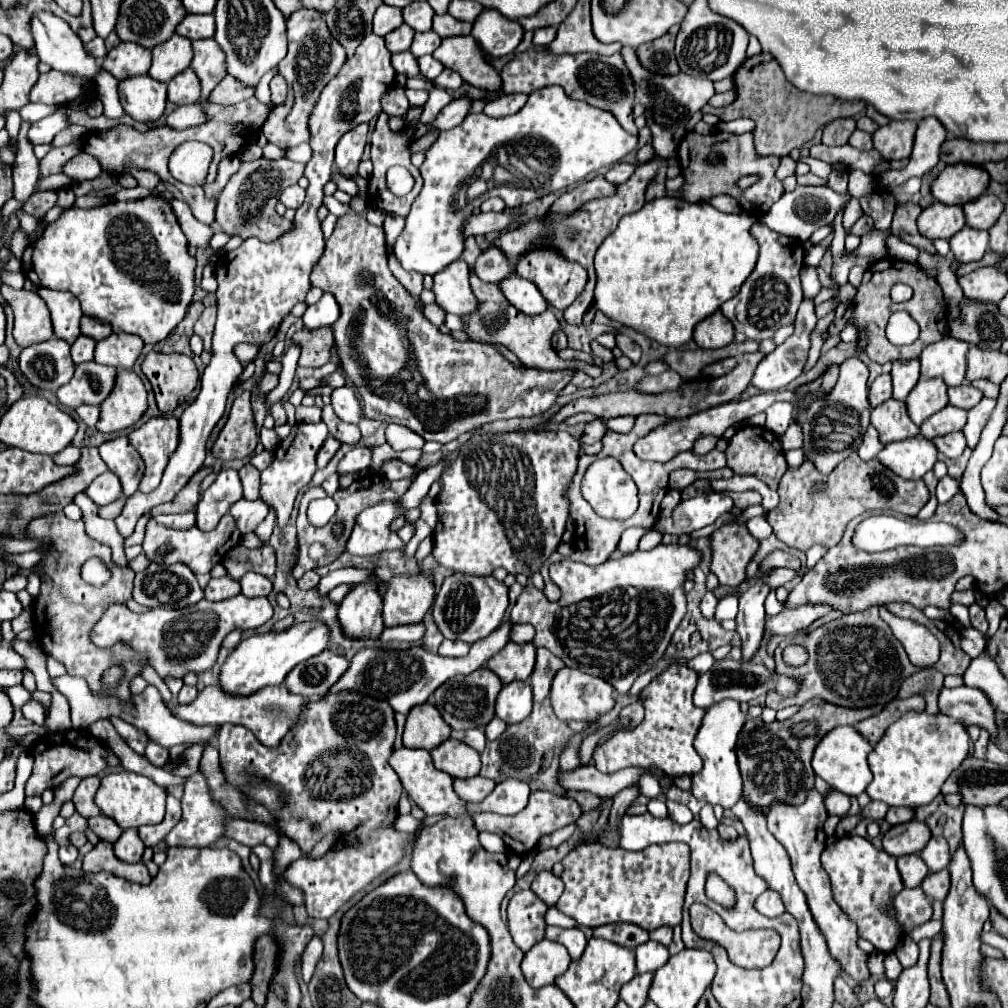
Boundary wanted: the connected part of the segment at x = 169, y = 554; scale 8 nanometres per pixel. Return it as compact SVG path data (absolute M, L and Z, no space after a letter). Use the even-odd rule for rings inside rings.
M230 514L222 516L222 520L218 522L218 526L210 532L204 532L200 528L188 528L188 530L172 530L172 528L164 528L162 524L158 524L154 518L148 522L146 526L146 538L142 542L144 554L150 562L156 564L176 564L176 562L184 562L192 568L192 572L196 574L206 574L212 570L214 564L222 562L222 558L226 556L228 550L232 550L236 544L240 544L240 530L236 528L236 522L232 520Z

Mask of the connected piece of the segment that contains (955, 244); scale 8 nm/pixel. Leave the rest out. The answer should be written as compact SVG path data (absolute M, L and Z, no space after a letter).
M964 226L956 236L950 238L950 250L962 264L980 260L988 250L988 232Z

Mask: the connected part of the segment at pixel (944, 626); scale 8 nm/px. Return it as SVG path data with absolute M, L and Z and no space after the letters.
M910 606L910 618L914 622L922 622L926 628L934 628L934 636L940 642L940 660L934 664L934 668L942 674L964 674L970 664L970 656L960 648L960 632L956 626L950 626L950 622L944 620L928 620L922 610L914 606Z

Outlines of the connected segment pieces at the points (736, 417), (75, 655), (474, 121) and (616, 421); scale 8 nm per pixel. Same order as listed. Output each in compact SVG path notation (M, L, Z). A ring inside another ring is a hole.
M780 390L780 392L760 392L752 398L746 398L746 400L734 400L734 402L728 402L728 404L720 404L716 408L708 408L704 412L698 412L698 414L692 414L688 418L672 418L668 420L668 424L662 424L660 428L654 428L650 434L646 434L644 438L640 438L636 444L634 444L634 452L636 456L644 458L644 460L654 460L654 462L668 462L672 456L676 456L676 452L686 452L686 450L692 450L694 442L700 438L700 436L706 436L706 434L712 434L712 436L722 436L724 430L728 426L734 426L734 424L742 424L744 420L752 418L754 414L758 412L764 412L772 402L776 400L786 400L786 402L792 402L796 404L798 402L798 396L796 392L788 392L788 390Z
M58 514L58 516L42 516L30 522L28 526L28 538L38 538L38 540L46 540L44 548L40 548L40 552L44 554L42 566L48 572L48 576L52 578L50 584L42 582L42 590L40 596L36 598L34 604L34 618L36 618L36 634L42 642L42 650L56 658L58 662L62 662L68 670L68 674L74 676L84 676L86 682L90 684L92 690L100 690L102 688L102 676L110 666L120 666L124 668L124 676L118 682L118 690L114 690L114 694L118 698L128 698L130 696L130 688L124 690L124 678L130 680L140 674L140 662L146 662L142 654L130 650L128 646L120 646L116 644L114 648L98 648L90 642L90 630L92 626L98 622L98 618L104 614L104 610L110 604L124 604L128 600L132 600L132 580L134 580L134 572L126 566L126 568L118 568L114 566L112 558L110 558L110 548L88 538L84 532L84 522L78 520L68 520L66 516ZM88 558L100 558L106 568L110 570L110 580L102 586L92 586L86 584L80 576L80 568Z
M548 86L532 92L528 96L526 106L520 112L506 118L468 114L464 122L456 128L440 132L436 142L426 150L426 160L420 166L424 186L412 204L402 234L394 242L394 256L398 258L404 270L434 276L450 262L458 260L464 250L462 224L472 214L472 210L478 208L484 200L500 196L508 204L508 208L520 206L520 202L524 200L524 188L516 190L506 186L494 186L476 200L466 198L466 188L470 186L470 178L492 154L494 148L506 142L516 142L516 138L522 136L534 136L554 144L558 154L558 166L552 174L554 190L572 186L592 172L614 166L626 154L636 150L638 144L638 136L628 134L610 112L568 98L560 86Z
M632 416L610 418L610 420L606 420L604 424L608 424L608 428L610 428L610 430L616 430L616 432L628 432L628 430L634 426L634 418L632 418Z

